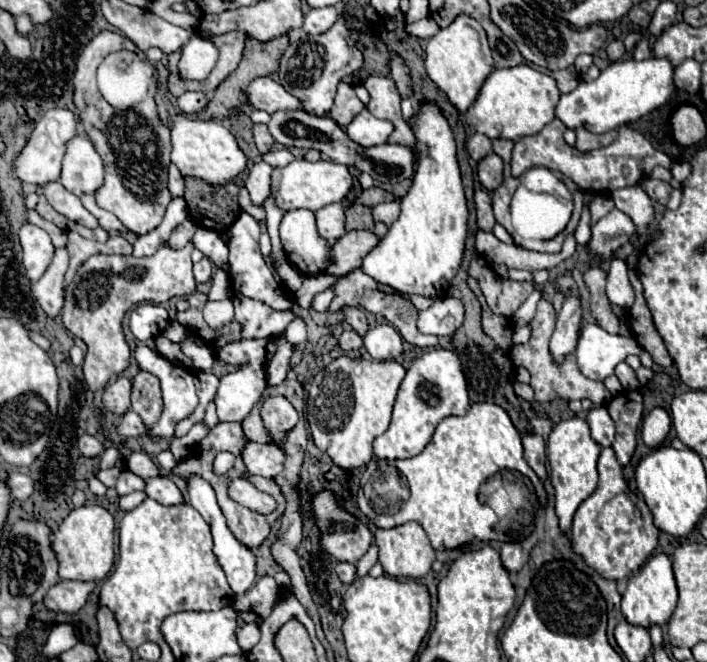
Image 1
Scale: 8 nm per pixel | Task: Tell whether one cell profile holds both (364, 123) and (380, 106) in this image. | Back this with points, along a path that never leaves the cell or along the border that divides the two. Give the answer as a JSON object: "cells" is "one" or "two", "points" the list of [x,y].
{"cells":"two","points":[[366,108],[375,118],[391,122],[395,133]]}

